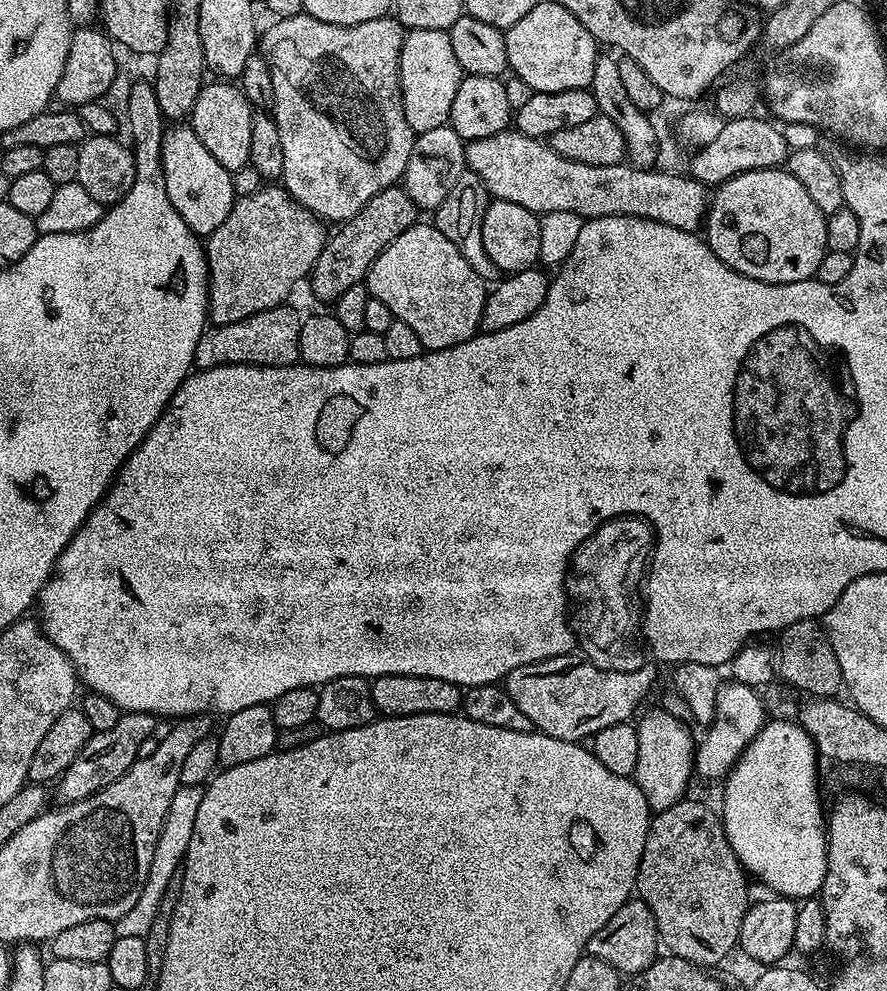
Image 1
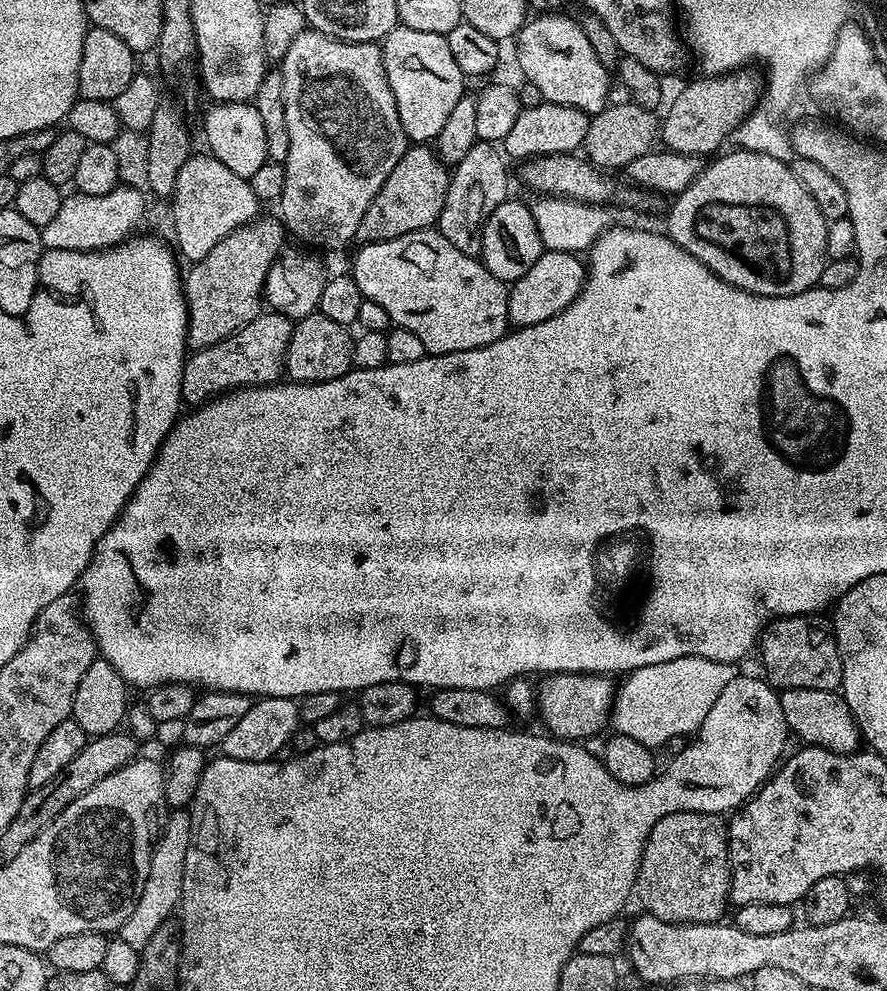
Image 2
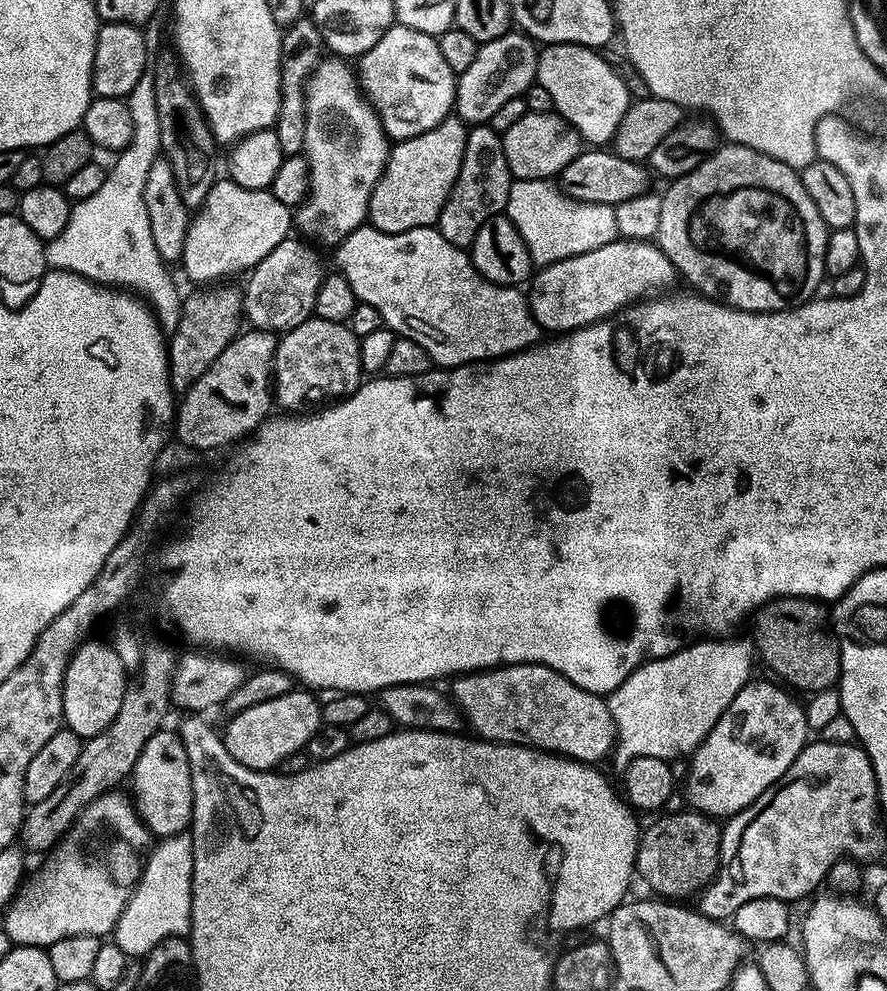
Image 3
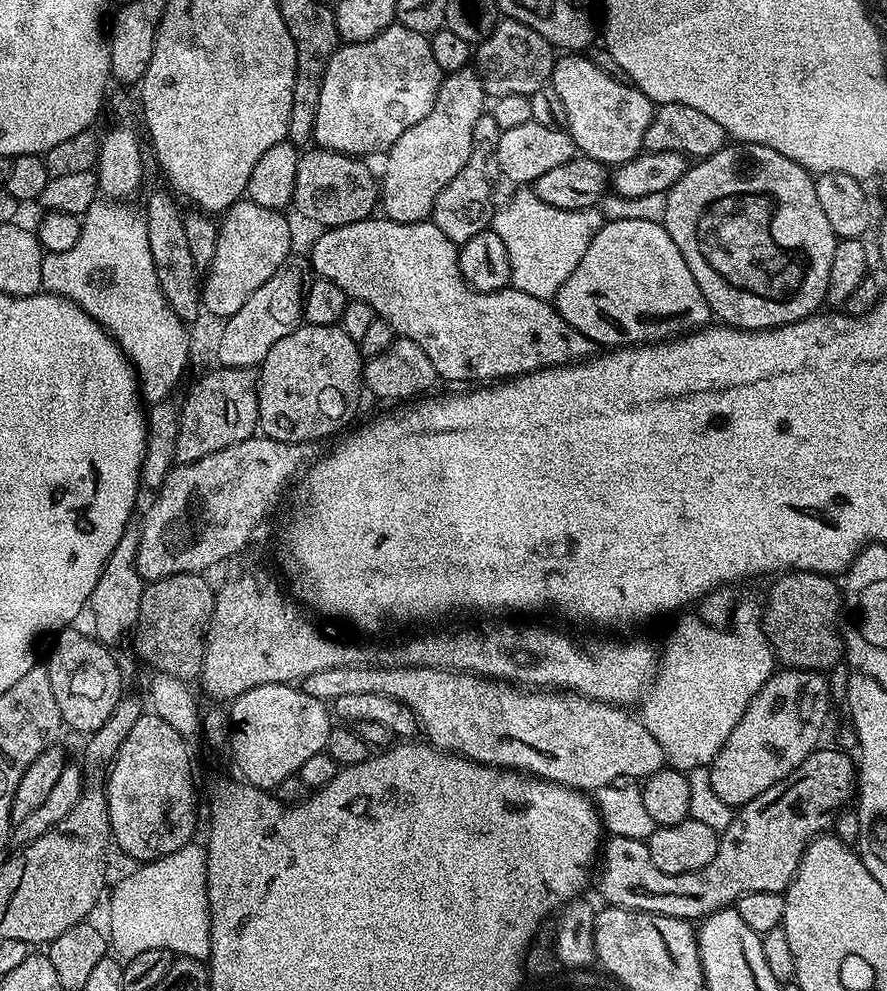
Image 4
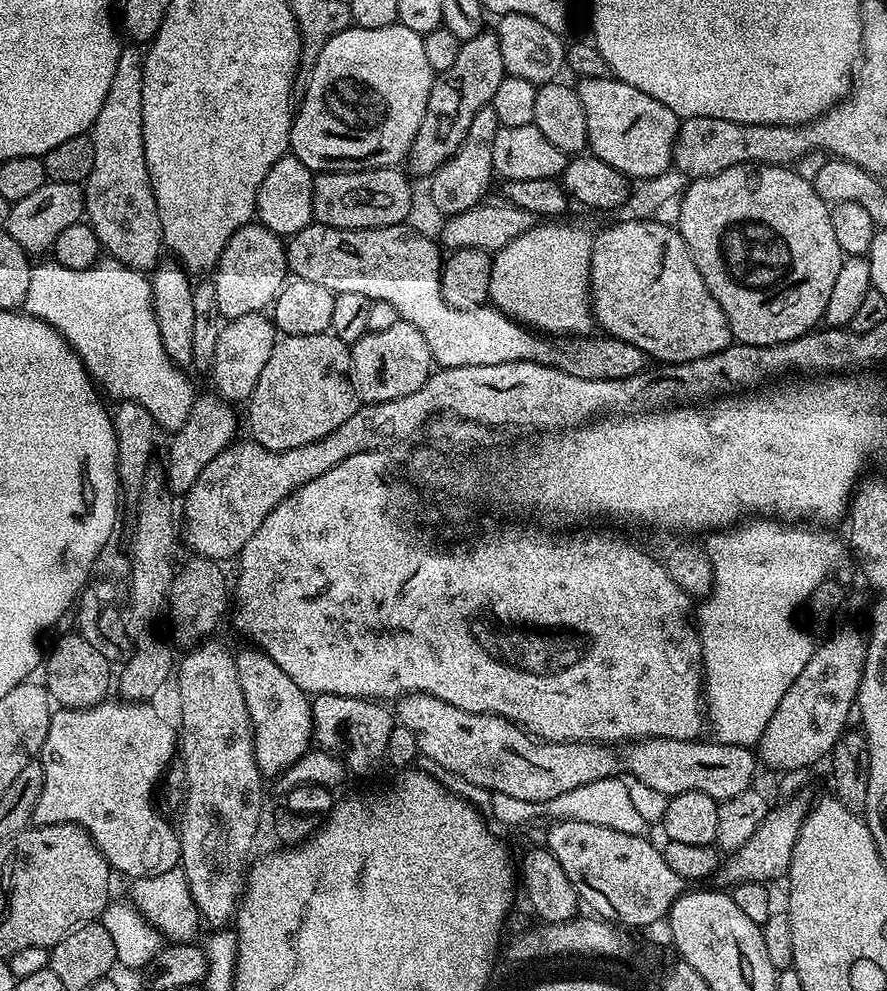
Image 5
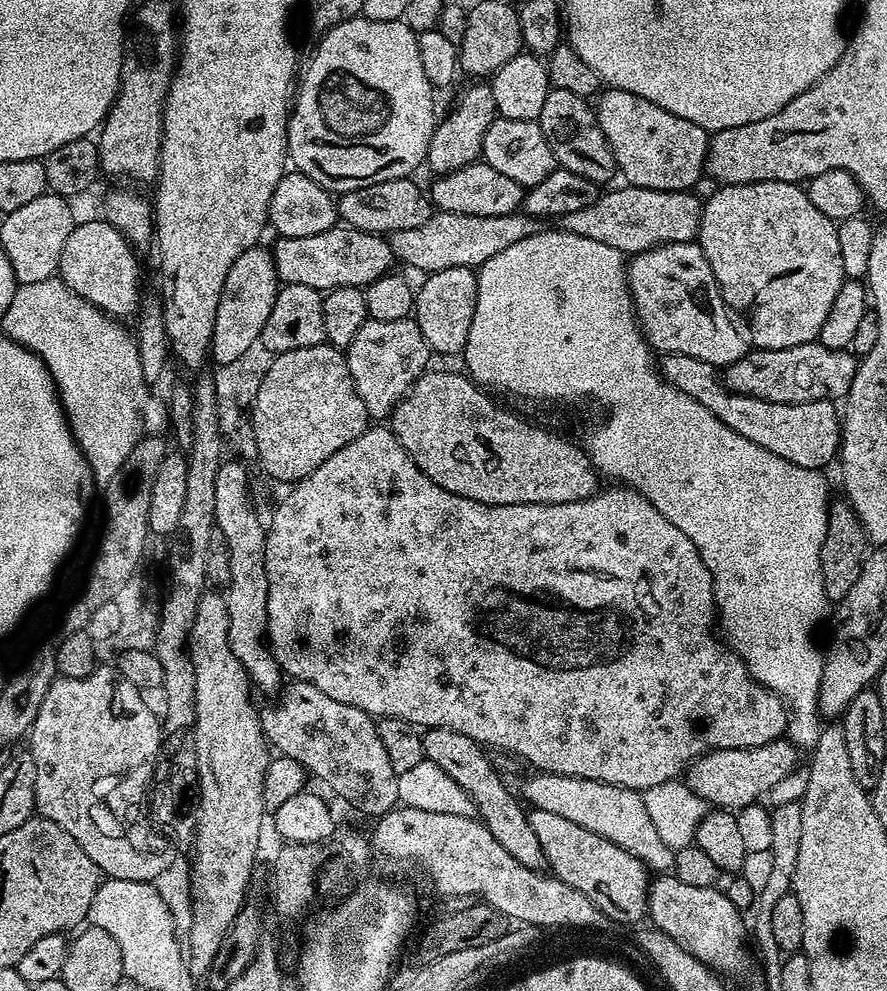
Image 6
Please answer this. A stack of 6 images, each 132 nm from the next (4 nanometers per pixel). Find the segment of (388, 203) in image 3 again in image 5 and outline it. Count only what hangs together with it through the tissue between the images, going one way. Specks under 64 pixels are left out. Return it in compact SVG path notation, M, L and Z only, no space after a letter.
M482 31L461 43L454 66L439 73L432 81L422 126L418 126L412 150L406 157L418 175L427 177L436 172L456 153L466 138L466 130L470 130L470 122L474 122L474 114L491 105L494 90L498 90L498 82L502 82L505 75L500 37L495 31Z

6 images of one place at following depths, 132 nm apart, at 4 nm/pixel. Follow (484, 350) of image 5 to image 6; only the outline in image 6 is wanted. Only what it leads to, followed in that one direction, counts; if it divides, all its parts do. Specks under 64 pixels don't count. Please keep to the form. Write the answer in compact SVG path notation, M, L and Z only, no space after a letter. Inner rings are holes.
M337 226L326 230L322 234L310 234L310 238L286 238L285 236L279 237L275 241L276 245L271 245L270 251L274 258L274 266L276 267L277 274L280 275L281 281L284 284L297 284L298 286L310 286L317 290L327 290L330 288L341 288L342 286L350 286L351 288L364 288L370 282L374 282L380 276L389 275L391 264L394 264L394 257L392 248L388 245L387 239L383 235L375 232L363 232L357 228L349 228L347 226ZM669 352L661 355L658 367L663 380L682 390L682 394L702 402L702 406L706 406L710 414L714 414L723 424L730 426L734 434L750 438L754 446L762 446L762 450L770 450L770 454L778 454L778 458L786 458L786 462L794 462L803 468L824 470L831 460L833 463L837 459L842 416L833 401L815 400L801 404L783 404L731 392L724 385L721 373L713 364L702 362L698 358L690 358L690 354Z

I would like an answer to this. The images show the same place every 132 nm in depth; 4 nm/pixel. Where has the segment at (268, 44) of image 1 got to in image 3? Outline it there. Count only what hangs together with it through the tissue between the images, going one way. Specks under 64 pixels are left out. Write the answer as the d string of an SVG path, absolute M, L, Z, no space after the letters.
M340 58L321 59L306 86L306 142L302 155L308 162L308 195L295 209L294 224L317 245L341 244L367 221L372 191L382 178L390 151L382 122L361 93L353 69L351 72L344 64Z

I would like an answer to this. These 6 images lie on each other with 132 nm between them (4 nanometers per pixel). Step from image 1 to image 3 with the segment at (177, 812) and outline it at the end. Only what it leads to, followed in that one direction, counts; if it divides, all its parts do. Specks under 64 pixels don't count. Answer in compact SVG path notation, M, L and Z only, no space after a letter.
M179 832L177 836L163 837L144 861L140 880L116 923L114 943L128 957L143 958L166 938L187 937L192 931L193 878L194 846L191 835Z

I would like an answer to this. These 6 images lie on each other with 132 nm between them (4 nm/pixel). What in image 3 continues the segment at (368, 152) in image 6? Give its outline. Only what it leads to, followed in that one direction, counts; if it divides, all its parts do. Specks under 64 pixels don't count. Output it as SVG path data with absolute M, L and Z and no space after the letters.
M395 23L390 30L386 30L386 34L382 34L382 38L378 38L378 42L374 42L374 46L370 46L370 50L366 50L364 56L359 57L358 64L360 64L360 72L358 68L360 91L367 96L369 105L382 122L389 141L414 138L426 130L434 130L438 122L442 122L453 111L458 76L450 70L446 58L442 58L437 37Z

